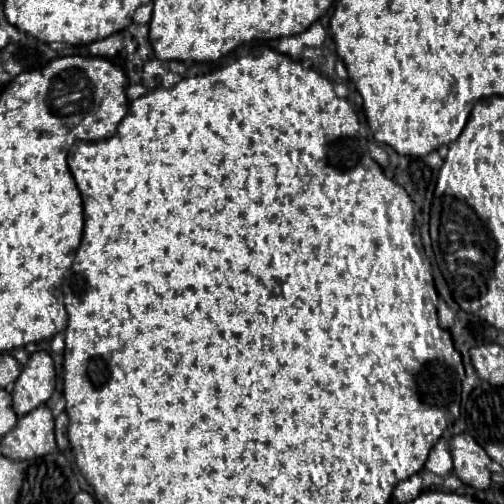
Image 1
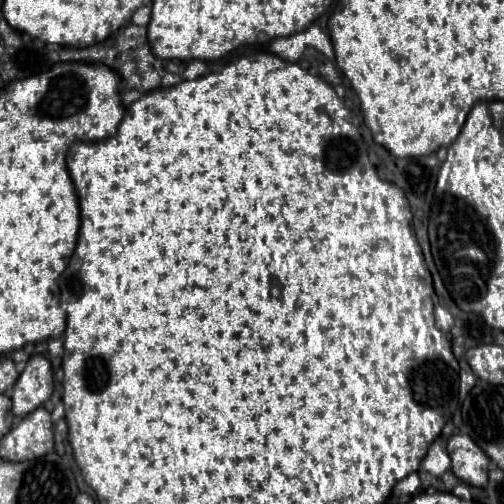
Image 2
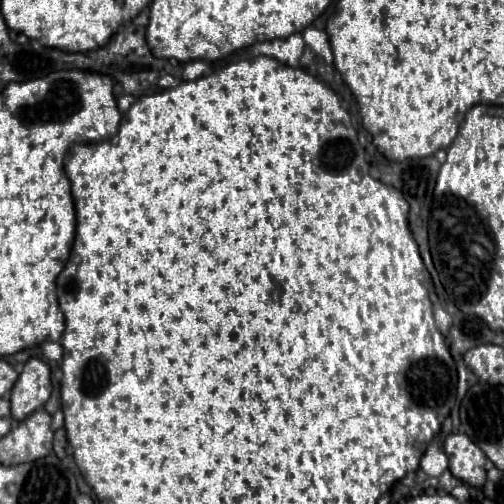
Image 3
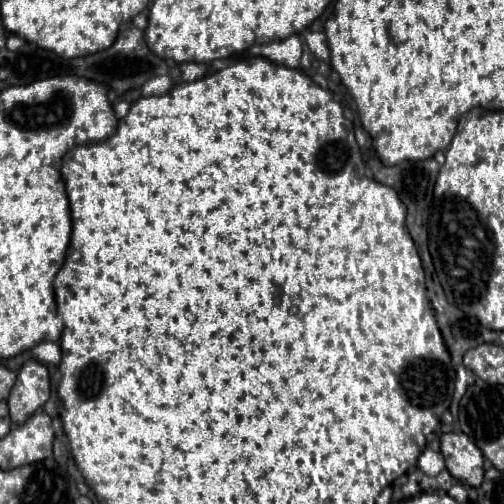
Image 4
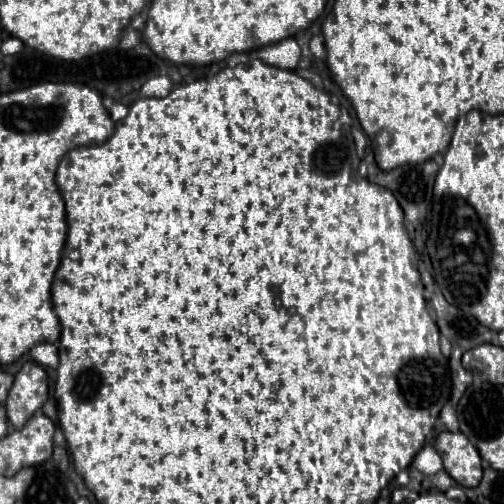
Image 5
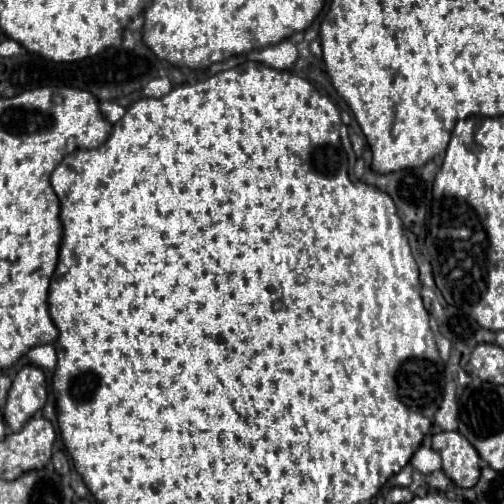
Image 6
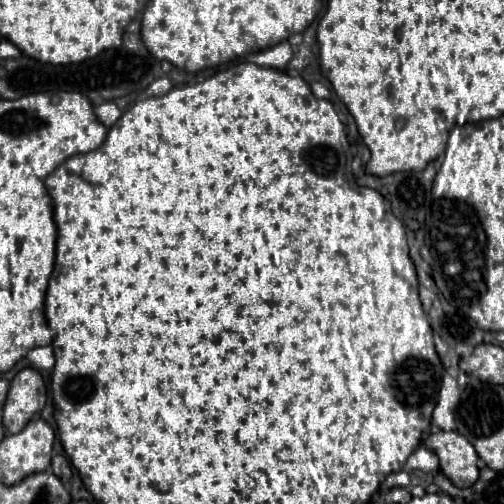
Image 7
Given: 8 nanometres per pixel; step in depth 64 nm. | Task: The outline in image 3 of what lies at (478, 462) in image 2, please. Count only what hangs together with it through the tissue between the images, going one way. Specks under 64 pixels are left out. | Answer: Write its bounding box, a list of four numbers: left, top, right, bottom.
[444,434,486,488]

